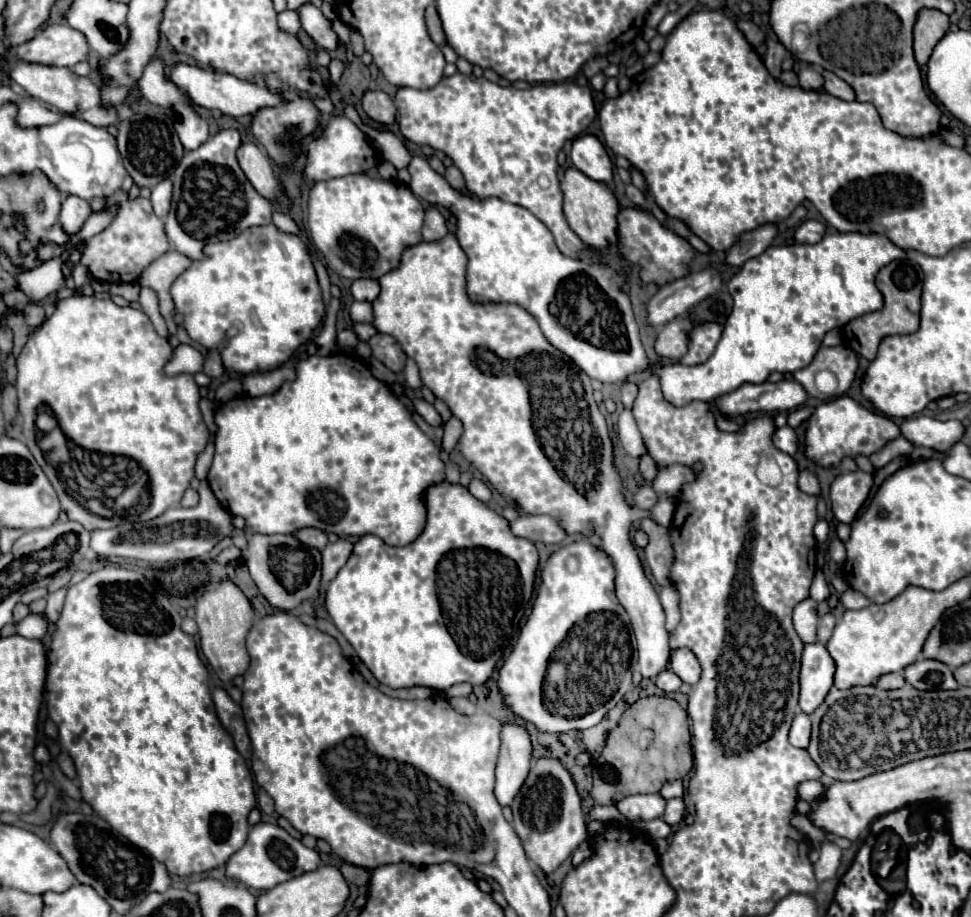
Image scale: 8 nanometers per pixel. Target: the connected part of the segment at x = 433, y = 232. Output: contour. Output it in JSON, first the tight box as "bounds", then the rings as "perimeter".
{"bounds":[421,207,447,241],"perimeter":[[[429,207],[425,211],[425,223],[423,223],[421,233],[423,233],[423,241],[435,241],[435,239],[441,239],[443,235],[447,235],[445,217],[435,207]]]}

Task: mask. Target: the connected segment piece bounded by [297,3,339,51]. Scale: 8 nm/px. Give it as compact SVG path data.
M305 3L305 5L301 5L297 9L297 13L299 13L299 19L301 19L301 27L307 31L307 35L317 45L321 45L327 51L331 51L331 49L335 49L339 45L339 39L337 39L335 31L331 29L329 21L323 17L321 9L317 9L315 5Z

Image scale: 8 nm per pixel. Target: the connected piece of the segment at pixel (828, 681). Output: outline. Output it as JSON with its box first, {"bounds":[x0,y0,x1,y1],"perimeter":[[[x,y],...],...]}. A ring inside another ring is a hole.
{"bounds":[799,643,835,713],"perimeter":[[[821,643],[805,645],[801,657],[801,697],[799,705],[805,713],[813,713],[827,697],[835,675],[835,663]]]}

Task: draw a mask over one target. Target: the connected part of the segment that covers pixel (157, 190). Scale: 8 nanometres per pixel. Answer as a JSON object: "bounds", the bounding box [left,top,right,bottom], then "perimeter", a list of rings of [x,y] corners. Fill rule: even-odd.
{"bounds":[151,179,171,219],"perimeter":[[[163,179],[163,183],[153,187],[151,205],[153,205],[153,211],[157,217],[161,217],[161,219],[167,217],[169,207],[171,207],[171,181],[169,179]]]}

